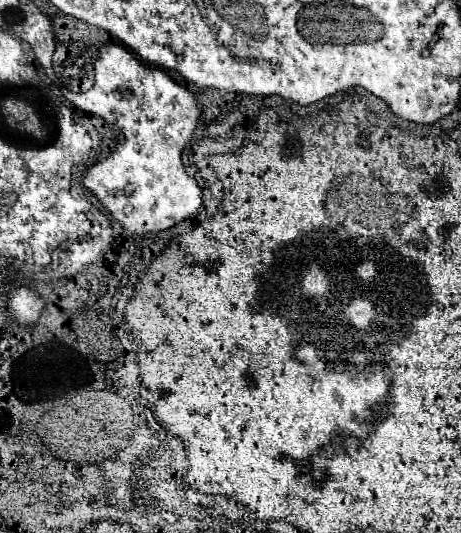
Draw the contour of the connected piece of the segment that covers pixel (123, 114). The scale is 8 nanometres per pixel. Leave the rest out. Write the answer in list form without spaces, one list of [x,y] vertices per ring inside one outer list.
[[[105,44],[103,50],[99,50],[99,58],[95,60],[95,86],[81,94],[67,92],[67,98],[77,108],[101,116],[107,124],[115,126],[125,136],[125,144],[117,144],[117,152],[93,164],[83,180],[85,188],[93,192],[109,210],[109,214],[123,226],[125,236],[139,238],[155,230],[167,230],[199,210],[201,190],[197,188],[195,178],[185,172],[181,162],[181,152],[191,140],[201,116],[201,110],[197,108],[197,96],[191,90],[175,82],[165,70],[141,62],[125,46]]]

